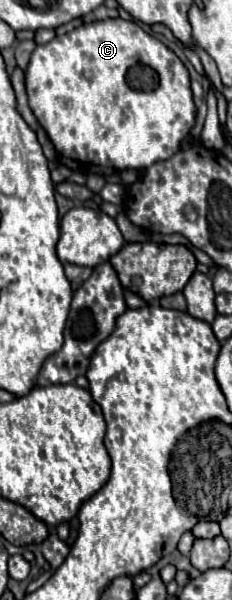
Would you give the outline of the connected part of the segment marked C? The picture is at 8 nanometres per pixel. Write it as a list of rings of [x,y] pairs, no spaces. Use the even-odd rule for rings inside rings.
[[[120,17],[94,21],[94,23],[82,25],[82,27],[76,27],[70,33],[54,37],[46,45],[38,45],[26,67],[26,93],[28,93],[28,105],[30,105],[32,113],[36,115],[36,119],[40,121],[40,125],[44,127],[44,131],[48,133],[52,145],[60,157],[60,163],[64,163],[66,167],[70,167],[74,171],[82,171],[86,175],[96,173],[96,175],[110,177],[110,175],[126,171],[126,169],[148,169],[156,161],[166,161],[180,149],[182,139],[190,133],[190,129],[194,127],[194,121],[196,121],[196,105],[194,105],[194,97],[192,97],[192,89],[190,89],[190,75],[188,75],[188,69],[184,67],[184,63],[176,57],[174,51],[170,51],[162,41],[154,39],[150,33],[146,33],[140,25],[136,25],[134,21],[124,21]]]

